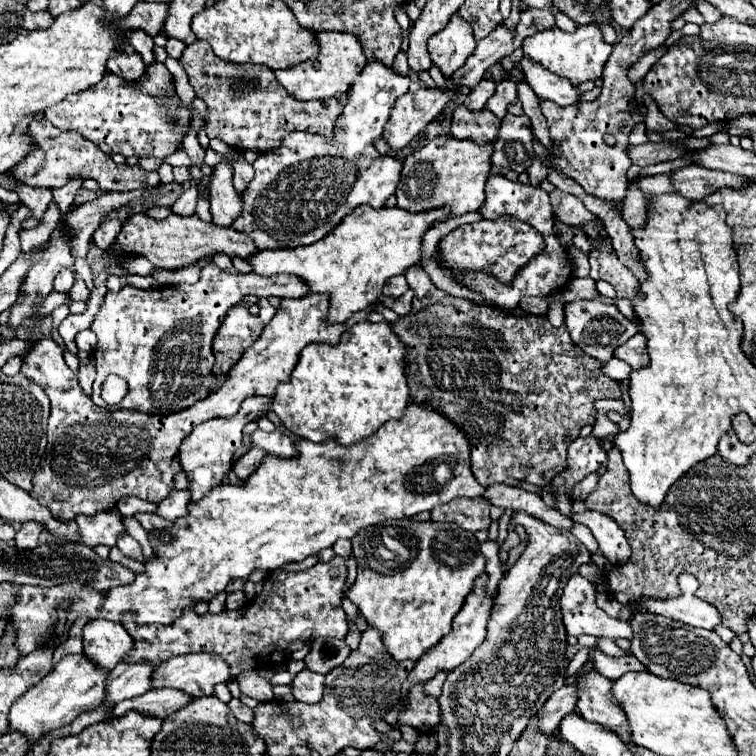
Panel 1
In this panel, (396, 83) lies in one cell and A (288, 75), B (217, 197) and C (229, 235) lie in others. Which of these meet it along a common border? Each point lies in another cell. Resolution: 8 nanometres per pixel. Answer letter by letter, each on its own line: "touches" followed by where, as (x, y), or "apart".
A: touches (355, 77)
B: touches (240, 211)
C: touches (248, 235)

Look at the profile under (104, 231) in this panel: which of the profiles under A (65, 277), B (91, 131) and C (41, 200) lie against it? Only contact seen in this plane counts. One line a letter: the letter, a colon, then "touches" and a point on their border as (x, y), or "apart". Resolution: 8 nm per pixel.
A: apart
B: apart
C: apart

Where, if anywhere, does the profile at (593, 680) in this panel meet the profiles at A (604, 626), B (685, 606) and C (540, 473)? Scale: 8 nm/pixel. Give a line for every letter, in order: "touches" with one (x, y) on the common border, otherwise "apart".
A: apart
B: apart
C: apart

